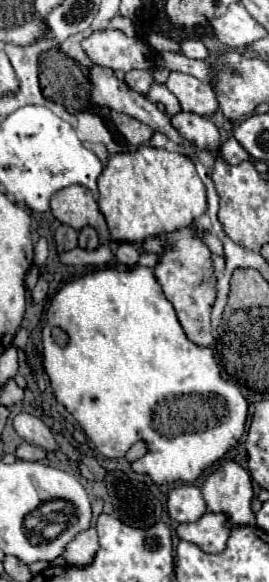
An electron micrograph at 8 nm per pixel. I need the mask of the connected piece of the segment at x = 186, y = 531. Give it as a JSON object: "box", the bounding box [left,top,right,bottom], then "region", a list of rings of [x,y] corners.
{"box":[176,513,230,553],"region":[[[204,513],[196,523],[182,523],[176,529],[182,541],[198,545],[206,553],[220,553],[226,547],[230,529],[226,527],[226,517],[222,513]]]}

